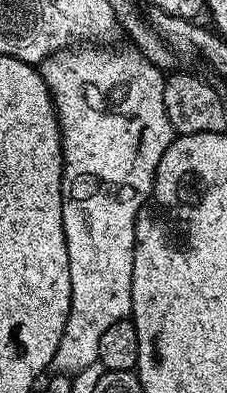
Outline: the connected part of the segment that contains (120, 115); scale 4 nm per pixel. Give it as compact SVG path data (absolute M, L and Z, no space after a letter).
M75 45L65 51L58 51L50 55L46 61L38 64L38 69L43 75L45 85L51 90L51 99L55 102L55 112L59 115L59 132L63 142L63 228L65 241L69 249L69 281L71 282L71 308L65 325L65 333L61 333L61 345L57 345L57 353L53 353L50 370L56 375L74 376L81 373L81 369L89 369L89 365L99 362L101 349L101 336L108 331L117 321L128 318L131 313L131 286L133 285L133 257L135 256L135 222L139 212L151 198L151 186L155 184L155 170L165 157L165 149L169 149L171 140L176 138L176 133L169 125L169 117L165 113L165 97L163 84L165 75L154 63L139 54L134 49L128 51L107 51L106 46Z

